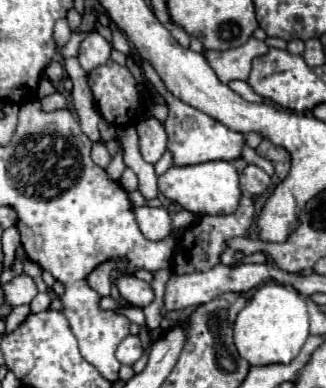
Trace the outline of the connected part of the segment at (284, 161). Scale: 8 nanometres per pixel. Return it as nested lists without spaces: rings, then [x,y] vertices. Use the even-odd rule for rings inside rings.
[[[262,140],[262,144],[256,148],[256,154],[268,158],[274,164],[276,176],[280,180],[284,180],[288,176],[288,170],[290,170],[290,154],[288,154],[288,150],[284,150],[282,146],[272,144],[270,140]]]

